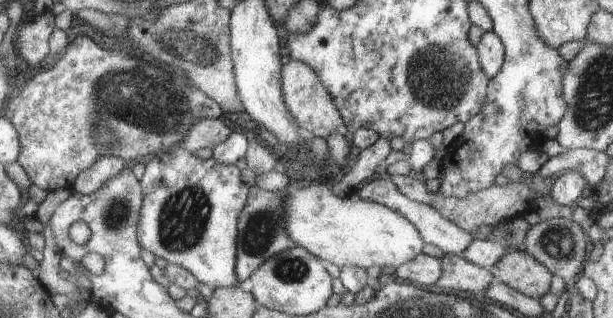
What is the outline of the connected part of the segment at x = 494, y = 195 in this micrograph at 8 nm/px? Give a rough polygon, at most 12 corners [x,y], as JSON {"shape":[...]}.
{"shape":[[524,172],[466,198],[428,192],[421,176],[396,180],[412,201],[431,205],[475,235],[484,224],[534,218],[556,179]]}

